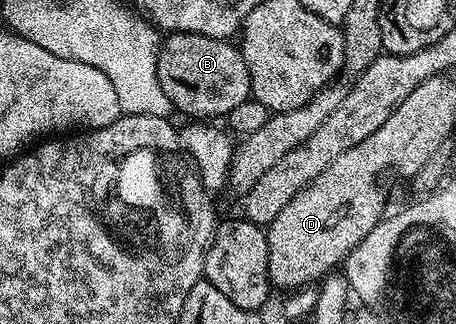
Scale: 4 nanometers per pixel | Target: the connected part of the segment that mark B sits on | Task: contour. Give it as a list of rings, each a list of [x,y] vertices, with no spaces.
[[[173,31],[163,36],[158,53],[158,85],[162,85],[162,93],[170,97],[173,108],[184,115],[192,115],[196,121],[212,121],[215,115],[226,117],[230,109],[242,105],[252,94],[250,85],[250,69],[244,60],[243,50],[235,47],[235,42],[227,39],[215,39],[189,31]]]

